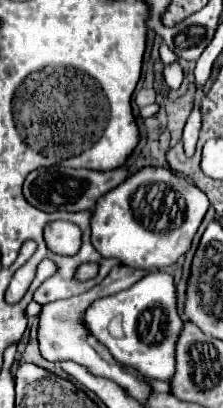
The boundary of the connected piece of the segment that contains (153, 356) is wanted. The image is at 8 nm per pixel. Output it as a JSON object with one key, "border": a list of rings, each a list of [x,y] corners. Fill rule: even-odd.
{"border":[[[151,272],[129,290],[101,298],[101,302],[93,302],[85,314],[85,324],[89,326],[89,332],[109,348],[113,358],[137,368],[151,380],[171,382],[175,374],[175,344],[185,324],[177,312],[177,286],[171,274]],[[115,316],[121,316],[123,322],[125,334],[121,338],[115,338],[109,332],[109,324]]]}

